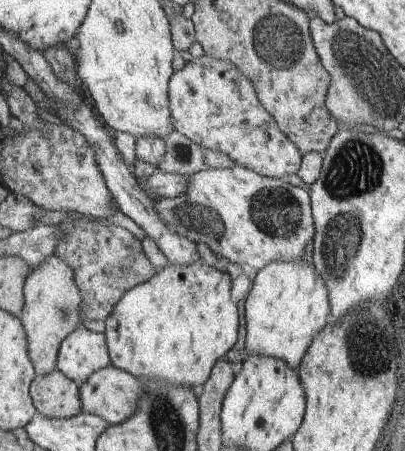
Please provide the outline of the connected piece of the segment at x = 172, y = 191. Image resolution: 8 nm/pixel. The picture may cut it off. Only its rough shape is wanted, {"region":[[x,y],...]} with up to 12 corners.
{"region":[[156,170],[136,177],[145,196],[175,198],[188,178]]}

